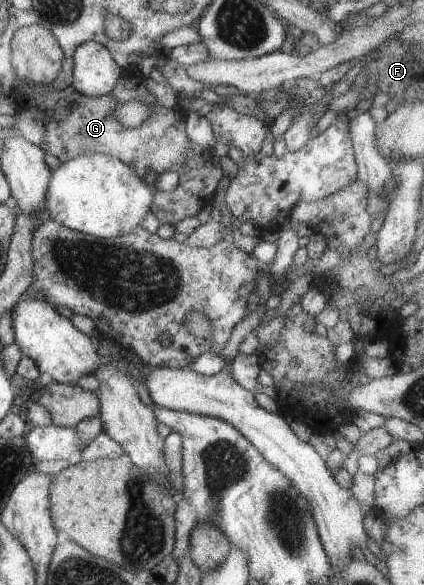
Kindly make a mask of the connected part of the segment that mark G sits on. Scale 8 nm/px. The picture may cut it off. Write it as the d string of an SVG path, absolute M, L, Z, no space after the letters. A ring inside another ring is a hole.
M121 76L112 92L101 97L89 97L80 94L74 88L61 91L45 91L46 98L34 98L32 106L42 106L45 110L45 132L47 138L43 143L44 152L53 154L62 163L82 155L102 153L124 164L130 165L141 179L151 187L157 183L158 176L166 171L179 174L179 183L172 191L156 190L151 213L160 223L175 225L184 218L196 216L198 212L208 207L215 200L214 193L218 182L223 176L221 168L215 166L217 159L214 150L205 149L194 144L185 131L186 113L178 110L168 110L156 102L156 97L149 91L149 80L140 78L126 78ZM136 99L152 105L152 114L143 122L142 126L128 128L115 117L115 109L120 103ZM60 100L69 102L70 112L61 120L54 117L54 108Z

